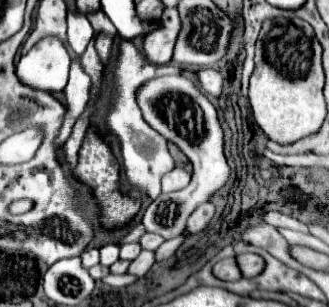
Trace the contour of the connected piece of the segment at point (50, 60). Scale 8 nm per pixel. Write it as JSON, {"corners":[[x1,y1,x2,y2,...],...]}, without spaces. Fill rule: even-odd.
{"corners":[[42,38,16,66,20,82,34,90,64,90,68,70,70,54,60,38]]}

